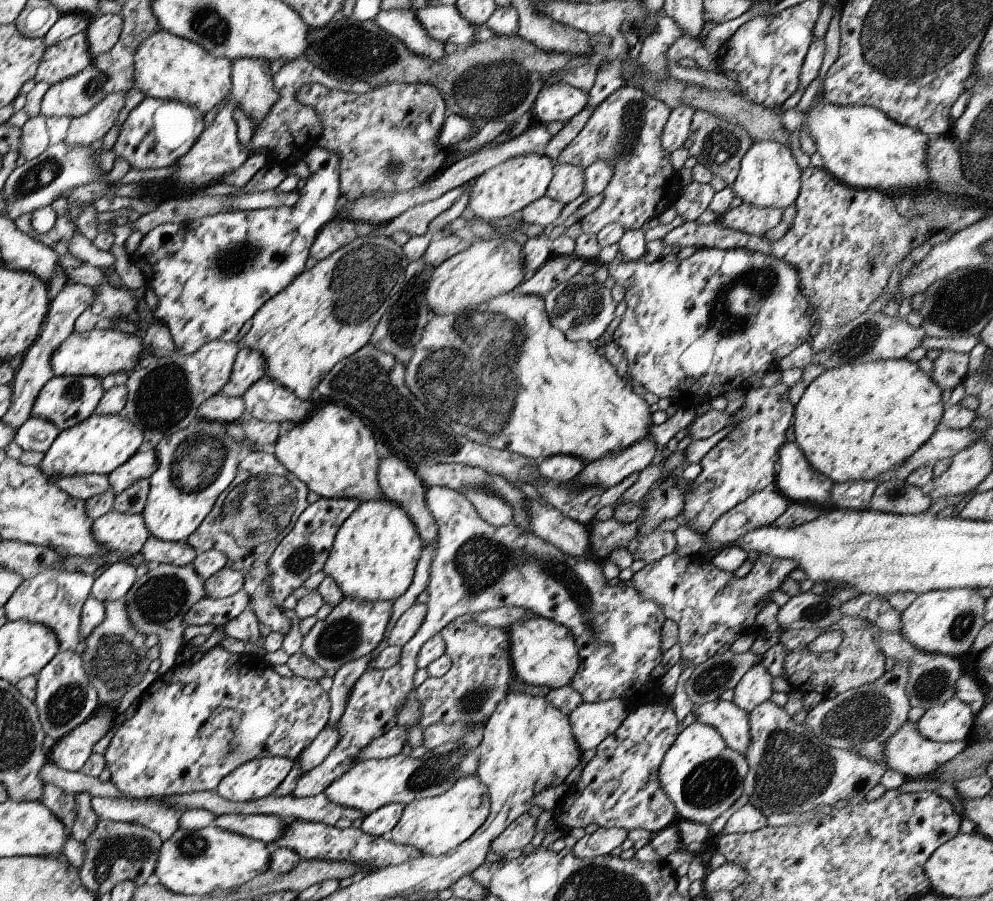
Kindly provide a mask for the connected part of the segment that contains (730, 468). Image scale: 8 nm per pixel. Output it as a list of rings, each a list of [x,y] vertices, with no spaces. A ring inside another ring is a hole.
[[[781,381],[773,388],[758,386],[747,389],[743,408],[734,415],[730,415],[731,420],[728,425],[736,423],[737,428],[730,432],[722,441],[718,442],[700,460],[702,472],[692,481],[694,484],[687,494],[685,510],[679,519],[681,524],[685,524],[689,529],[700,535],[704,535],[721,515],[747,500],[753,493],[762,491],[775,483],[778,474],[778,454],[780,448],[787,442],[786,430],[790,426],[790,420],[792,420],[795,410],[790,402],[789,390],[790,388]]]

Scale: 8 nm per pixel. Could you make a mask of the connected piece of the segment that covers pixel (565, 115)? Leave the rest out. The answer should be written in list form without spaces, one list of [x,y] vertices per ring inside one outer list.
[[[552,84],[540,89],[532,107],[542,124],[569,121],[588,104],[588,92],[572,88],[568,84]]]

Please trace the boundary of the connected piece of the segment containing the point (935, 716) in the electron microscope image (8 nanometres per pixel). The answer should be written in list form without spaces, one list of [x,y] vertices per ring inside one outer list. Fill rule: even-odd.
[[[953,697],[943,704],[928,708],[917,722],[917,730],[921,736],[935,742],[970,740],[975,716],[972,706]]]

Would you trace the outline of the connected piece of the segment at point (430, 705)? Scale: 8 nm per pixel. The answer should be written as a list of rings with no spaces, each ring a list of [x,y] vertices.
[[[468,613],[450,622],[439,634],[453,664],[445,676],[429,677],[415,690],[421,705],[421,728],[440,722],[486,722],[515,681],[507,630],[476,625],[473,614]]]

